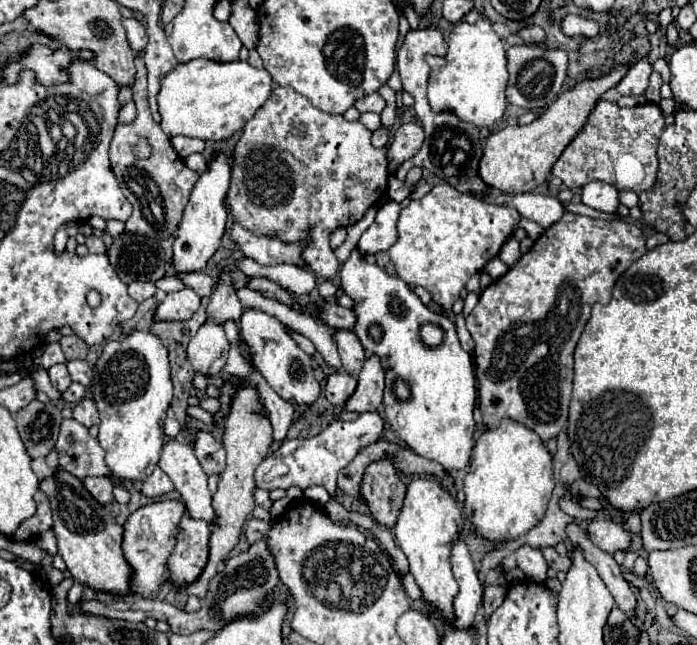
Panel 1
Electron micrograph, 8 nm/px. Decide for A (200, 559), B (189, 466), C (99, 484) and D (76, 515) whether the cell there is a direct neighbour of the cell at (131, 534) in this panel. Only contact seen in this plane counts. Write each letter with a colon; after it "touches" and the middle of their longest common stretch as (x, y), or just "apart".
A: touches (175, 543)
B: touches (185, 505)
C: apart
D: touches (126, 559)

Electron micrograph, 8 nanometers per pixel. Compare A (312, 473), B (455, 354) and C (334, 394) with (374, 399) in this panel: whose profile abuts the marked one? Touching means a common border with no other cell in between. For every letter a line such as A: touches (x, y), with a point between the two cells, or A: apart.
A: touches (369, 411)
B: touches (383, 376)
C: touches (352, 394)

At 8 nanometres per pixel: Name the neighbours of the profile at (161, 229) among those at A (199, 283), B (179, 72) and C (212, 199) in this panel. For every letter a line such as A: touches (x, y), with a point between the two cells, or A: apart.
A: apart
B: touches (163, 131)
C: touches (187, 203)

